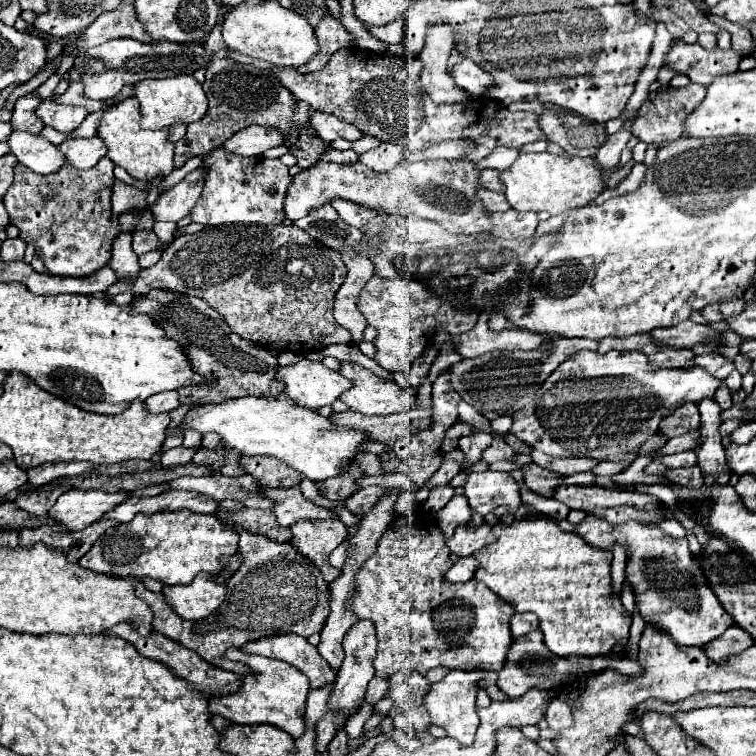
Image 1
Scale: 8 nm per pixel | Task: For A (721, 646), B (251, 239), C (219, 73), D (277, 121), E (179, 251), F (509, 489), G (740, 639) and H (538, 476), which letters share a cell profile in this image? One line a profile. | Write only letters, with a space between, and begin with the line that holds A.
A G
B E
C D
F
H

